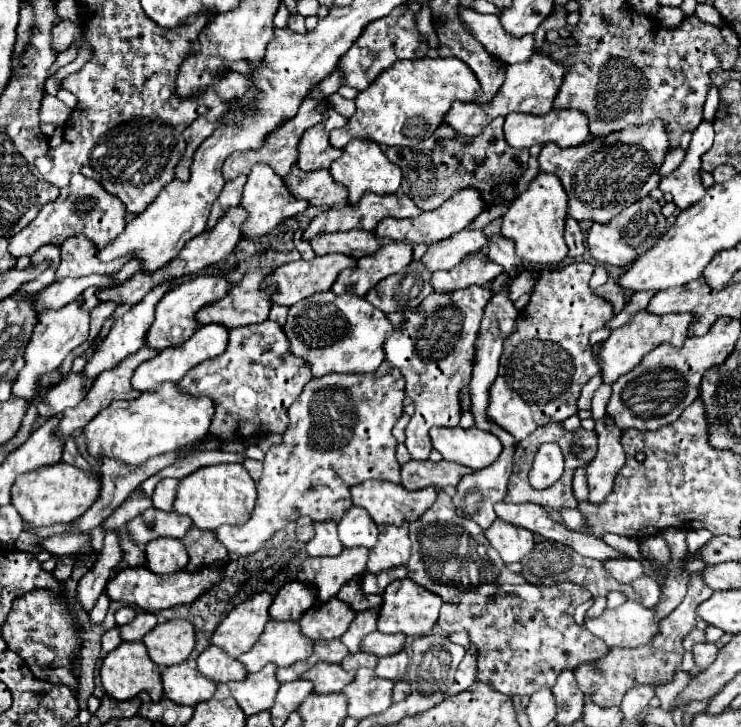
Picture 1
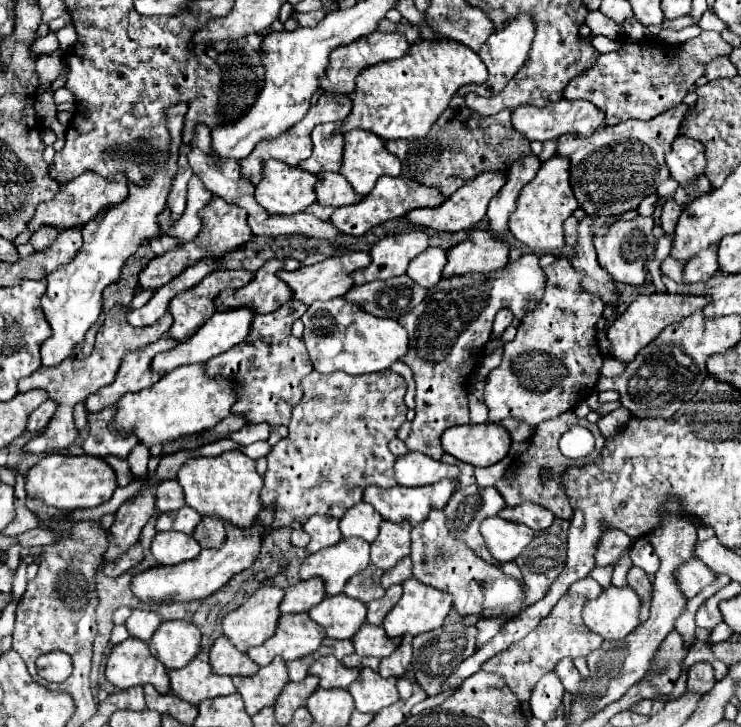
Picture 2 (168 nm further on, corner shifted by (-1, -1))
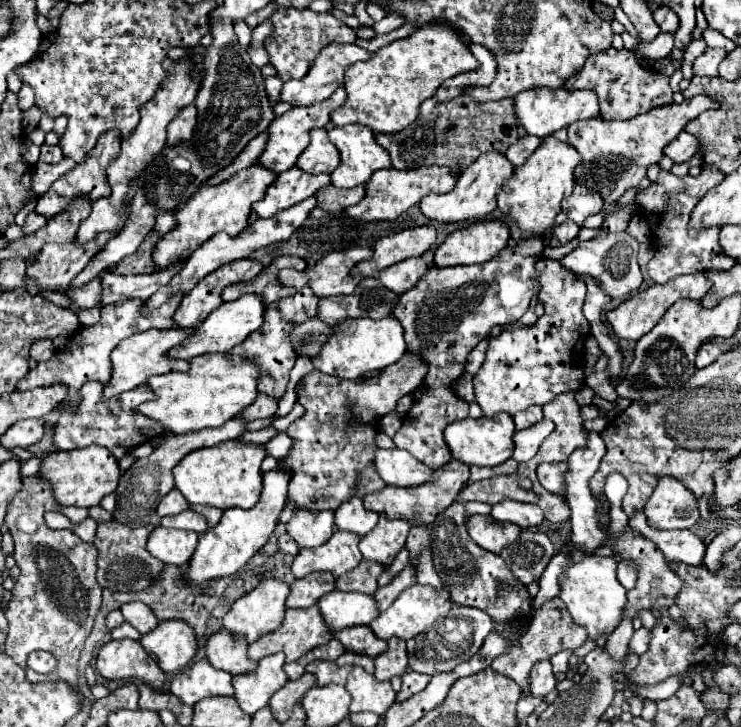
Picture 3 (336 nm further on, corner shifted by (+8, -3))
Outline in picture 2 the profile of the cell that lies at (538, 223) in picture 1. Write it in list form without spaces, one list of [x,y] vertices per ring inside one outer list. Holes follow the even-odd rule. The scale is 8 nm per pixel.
[[[559,154],[545,160],[537,172],[537,176],[523,186],[517,198],[517,208],[509,218],[509,230],[515,238],[527,244],[537,254],[557,252],[565,246],[563,238],[563,222],[579,208],[575,202],[575,194],[569,184],[569,158]]]

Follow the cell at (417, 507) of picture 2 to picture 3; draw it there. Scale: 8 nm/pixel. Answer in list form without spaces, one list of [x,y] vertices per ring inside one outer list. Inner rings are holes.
[[[450,460],[448,464],[444,464],[442,468],[438,468],[434,472],[434,480],[430,484],[420,484],[420,486],[412,486],[412,488],[400,488],[400,486],[386,486],[378,492],[366,494],[364,500],[364,508],[384,514],[386,518],[394,520],[406,520],[410,526],[422,526],[422,524],[430,524],[438,512],[446,510],[458,496],[460,488],[464,488],[470,472],[468,472],[468,464],[458,464],[458,460]]]

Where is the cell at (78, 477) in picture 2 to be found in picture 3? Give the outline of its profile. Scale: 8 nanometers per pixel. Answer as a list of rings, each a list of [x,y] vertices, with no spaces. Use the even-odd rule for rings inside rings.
[[[90,446],[70,452],[52,452],[42,458],[40,478],[50,482],[52,498],[60,506],[82,506],[92,508],[98,506],[106,494],[112,494],[120,480],[118,460],[102,446]]]

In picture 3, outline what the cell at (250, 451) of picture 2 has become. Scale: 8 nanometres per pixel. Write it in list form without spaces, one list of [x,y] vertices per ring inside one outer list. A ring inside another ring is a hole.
[[[278,434],[274,436],[270,442],[264,444],[266,448],[266,456],[274,456],[280,460],[280,456],[284,456],[286,452],[290,452],[290,438],[286,438],[284,434]]]

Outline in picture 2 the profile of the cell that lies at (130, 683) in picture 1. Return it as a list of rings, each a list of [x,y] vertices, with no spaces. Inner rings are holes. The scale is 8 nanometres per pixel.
[[[127,638],[121,644],[115,644],[105,666],[107,680],[117,688],[145,686],[153,684],[157,692],[169,692],[167,670],[161,666],[155,656],[151,656],[147,642],[139,638]]]

